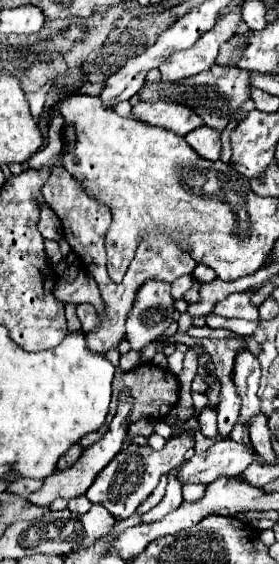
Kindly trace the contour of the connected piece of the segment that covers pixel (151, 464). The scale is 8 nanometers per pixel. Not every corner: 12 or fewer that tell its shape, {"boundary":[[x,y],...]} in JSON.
{"boundary":[[195,440],[159,452],[131,444],[87,490],[125,520],[183,462]]}

